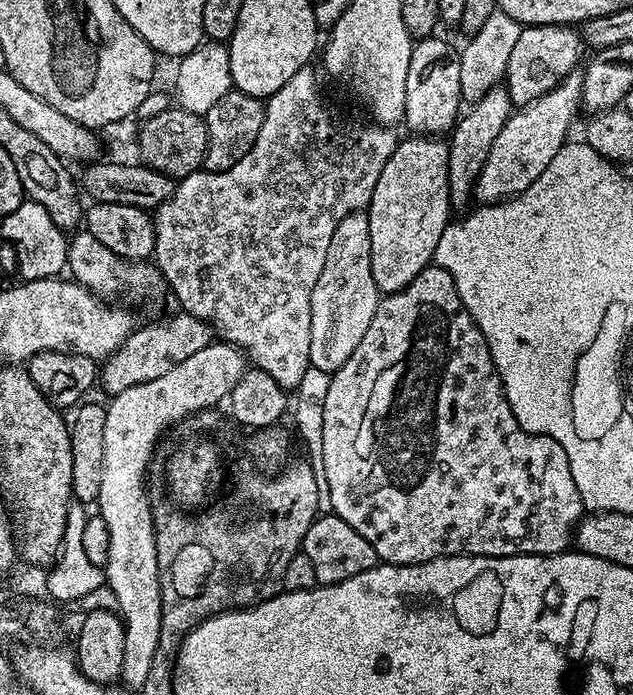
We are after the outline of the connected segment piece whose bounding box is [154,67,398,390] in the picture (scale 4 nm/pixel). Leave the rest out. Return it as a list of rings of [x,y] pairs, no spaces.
[[[311,67],[298,70],[282,90],[268,97],[264,106],[262,130],[258,130],[258,139],[250,146],[250,154],[242,158],[242,162],[234,162],[230,170],[225,172],[209,172],[201,170],[183,177],[173,187],[172,197],[162,202],[154,212],[156,225],[156,250],[154,263],[160,269],[160,275],[165,285],[172,287],[179,307],[189,312],[194,318],[204,320],[208,327],[223,343],[233,344],[244,353],[247,363],[254,368],[261,368],[278,386],[286,390],[296,390],[301,387],[304,375],[310,372],[310,298],[314,294],[314,282],[318,282],[318,274],[322,274],[322,265],[326,263],[326,250],[330,247],[330,238],[334,238],[334,230],[338,230],[338,222],[351,212],[367,209],[370,198],[374,194],[374,186],[378,186],[378,178],[386,162],[390,162],[390,154],[394,154],[398,143],[393,129],[381,126],[375,122],[368,124],[339,124],[332,117],[330,109],[324,105],[320,97],[320,88],[316,85],[316,76]]]

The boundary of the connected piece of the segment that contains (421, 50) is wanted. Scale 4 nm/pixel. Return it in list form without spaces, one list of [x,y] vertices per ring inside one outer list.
[[[440,34],[425,36],[413,43],[410,70],[406,74],[406,106],[403,118],[403,123],[408,124],[409,133],[437,138],[451,133],[462,112],[459,58],[457,45],[447,44]]]

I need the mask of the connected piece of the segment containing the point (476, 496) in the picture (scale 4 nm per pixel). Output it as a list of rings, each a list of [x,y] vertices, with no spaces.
[[[429,266],[422,269],[418,278],[414,278],[414,282],[410,282],[402,290],[387,293],[381,299],[378,310],[374,314],[374,322],[370,322],[362,342],[358,342],[354,354],[350,354],[350,358],[346,358],[342,367],[331,373],[329,380],[332,381],[323,389],[326,394],[326,404],[322,419],[322,462],[325,466],[324,480],[329,483],[330,501],[333,502],[332,512],[338,518],[342,518],[342,522],[354,526],[354,530],[358,530],[358,534],[362,534],[362,538],[366,538],[366,542],[370,542],[370,546],[374,546],[377,561],[385,564],[421,564],[422,562],[430,562],[434,558],[446,558],[447,556],[556,556],[559,552],[569,551],[574,540],[576,526],[586,515],[584,503],[580,501],[578,494],[578,486],[574,486],[574,474],[570,474],[570,458],[566,458],[566,450],[562,450],[562,446],[558,442],[554,442],[554,438],[531,436],[529,432],[522,430],[522,426],[518,426],[518,422],[514,418],[514,410],[510,410],[510,402],[506,402],[504,397],[504,387],[500,381],[500,375],[496,373],[494,362],[490,358],[486,338],[482,334],[482,330],[478,330],[474,318],[466,310],[466,306],[454,286],[454,278],[450,274],[446,274],[446,270]]]

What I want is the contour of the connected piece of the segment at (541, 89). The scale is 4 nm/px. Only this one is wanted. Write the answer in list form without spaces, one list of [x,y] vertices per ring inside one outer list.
[[[559,24],[537,28],[521,27],[518,42],[511,51],[506,75],[506,87],[513,105],[529,104],[542,98],[542,94],[554,90],[554,86],[561,84],[567,76],[581,67],[585,59],[584,52],[586,53],[586,45],[575,27]]]

